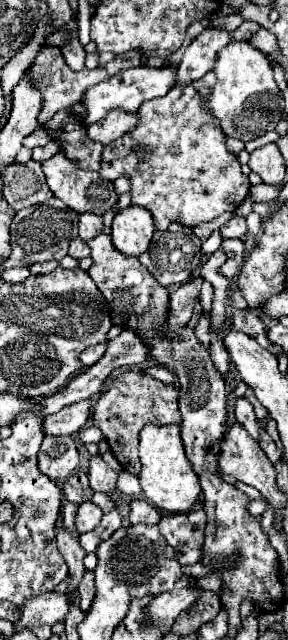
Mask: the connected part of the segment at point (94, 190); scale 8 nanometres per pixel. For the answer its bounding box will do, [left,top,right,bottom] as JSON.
[42,153,118,215]

